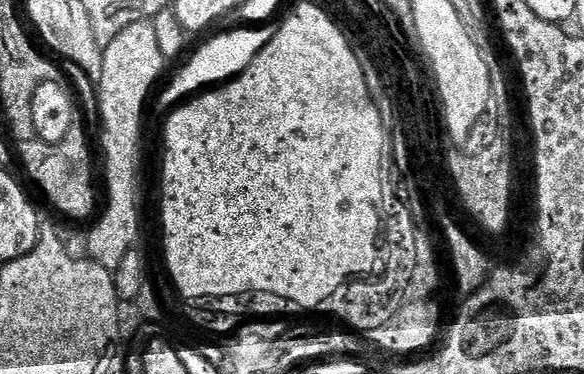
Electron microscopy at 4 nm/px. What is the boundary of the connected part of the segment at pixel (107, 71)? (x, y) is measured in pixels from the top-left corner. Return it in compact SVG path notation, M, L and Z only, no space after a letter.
M143 20L122 30L114 42L103 45L102 74L98 81L100 87L100 120L104 123L104 160L108 163L108 209L104 217L92 228L88 236L87 255L96 264L114 270L126 258L129 249L140 232L140 208L136 205L136 175L140 172L140 123L144 120L144 103L160 76L160 71L166 67L164 55L158 50L158 38L154 35L154 26Z

